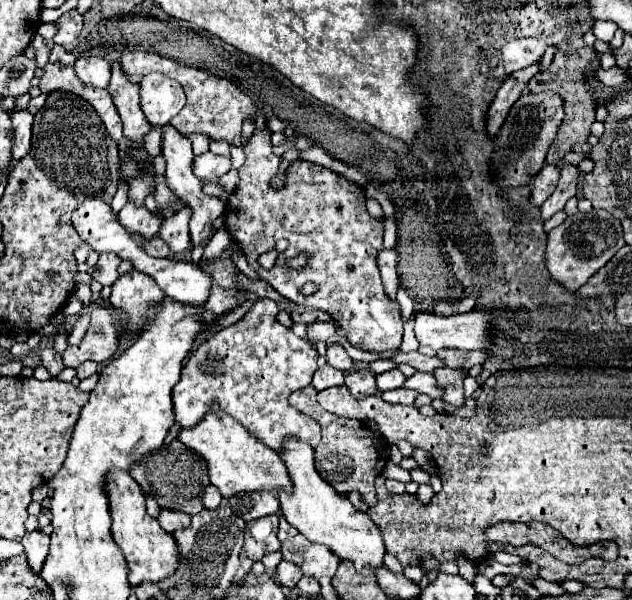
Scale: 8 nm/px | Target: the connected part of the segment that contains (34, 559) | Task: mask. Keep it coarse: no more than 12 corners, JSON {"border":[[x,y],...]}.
{"border":[[26,532],[20,540],[30,566],[40,572],[48,556],[50,538],[40,532]]}

